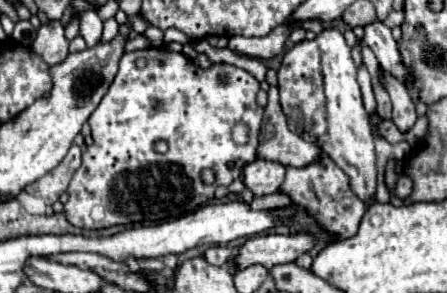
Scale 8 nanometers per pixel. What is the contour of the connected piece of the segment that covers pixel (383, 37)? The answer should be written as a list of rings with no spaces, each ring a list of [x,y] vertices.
[[[382,22],[366,24],[362,42],[372,48],[382,70],[392,74],[402,84],[410,82],[410,70],[406,70],[406,66],[402,66],[398,42],[392,38],[392,32],[390,32],[388,26],[384,26]]]

